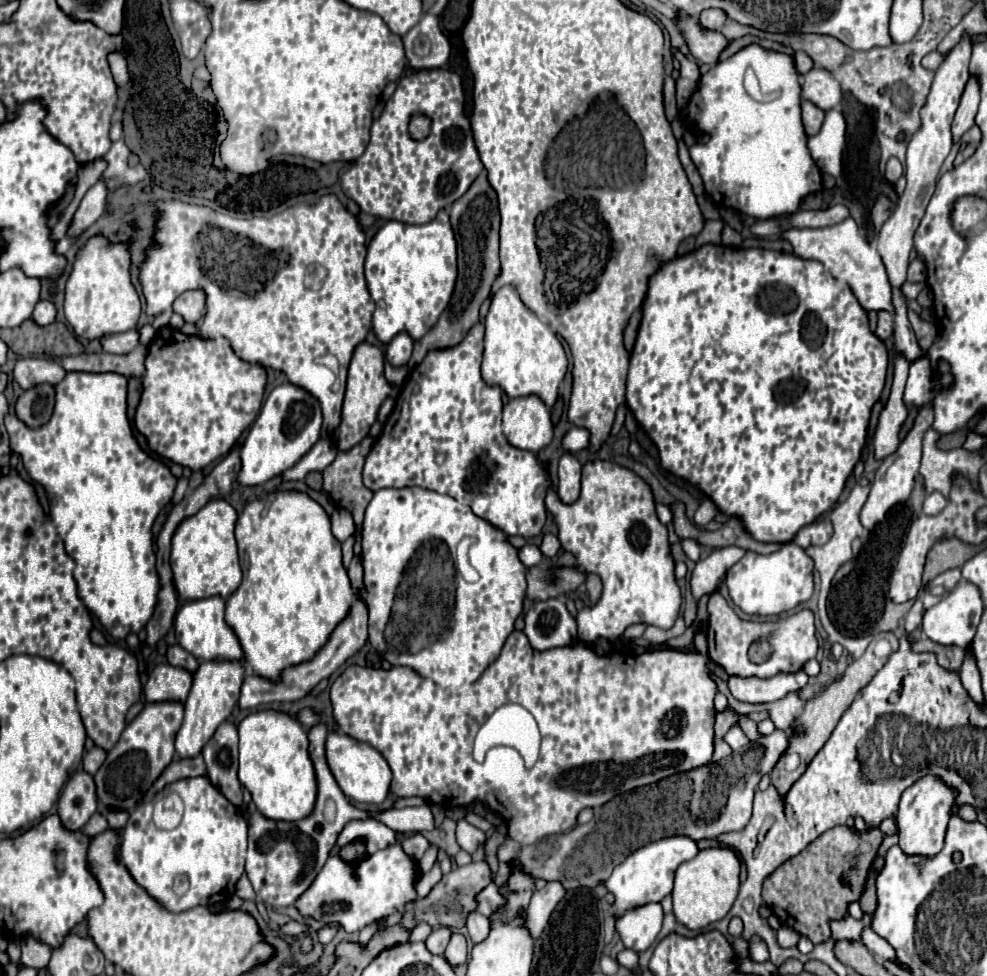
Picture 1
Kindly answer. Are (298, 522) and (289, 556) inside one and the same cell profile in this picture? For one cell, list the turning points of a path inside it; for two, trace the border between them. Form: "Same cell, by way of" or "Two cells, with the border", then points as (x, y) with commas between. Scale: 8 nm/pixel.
Same cell, by way of (284, 542)

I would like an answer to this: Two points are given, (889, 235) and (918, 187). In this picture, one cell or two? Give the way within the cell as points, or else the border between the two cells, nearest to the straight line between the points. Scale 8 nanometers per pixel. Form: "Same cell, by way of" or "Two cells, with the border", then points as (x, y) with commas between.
Same cell, by way of (907, 214)

